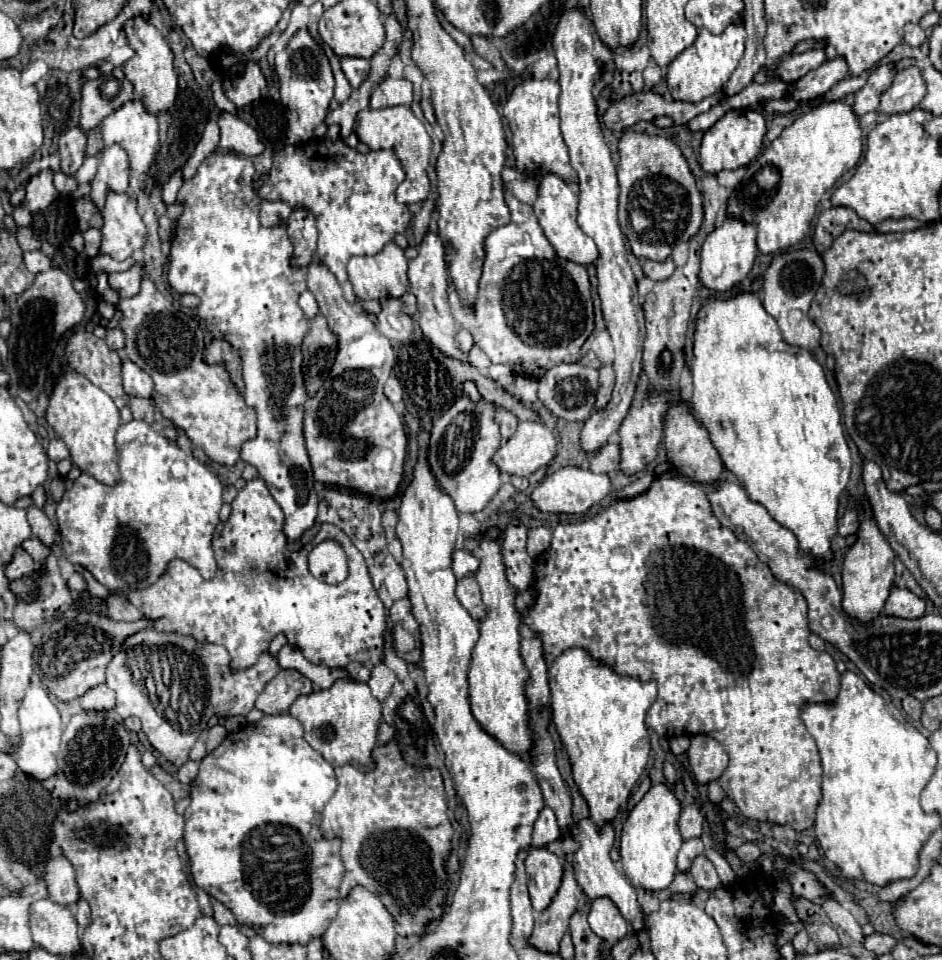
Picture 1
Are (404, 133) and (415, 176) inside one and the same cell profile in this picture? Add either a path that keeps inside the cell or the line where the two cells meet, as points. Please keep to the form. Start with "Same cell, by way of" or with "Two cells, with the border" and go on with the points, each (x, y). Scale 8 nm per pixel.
Same cell, by way of (410, 155)

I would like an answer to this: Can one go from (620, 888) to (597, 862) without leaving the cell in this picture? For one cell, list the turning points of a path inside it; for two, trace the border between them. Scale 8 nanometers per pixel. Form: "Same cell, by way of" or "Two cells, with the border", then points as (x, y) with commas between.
Same cell, by way of (610, 875)

